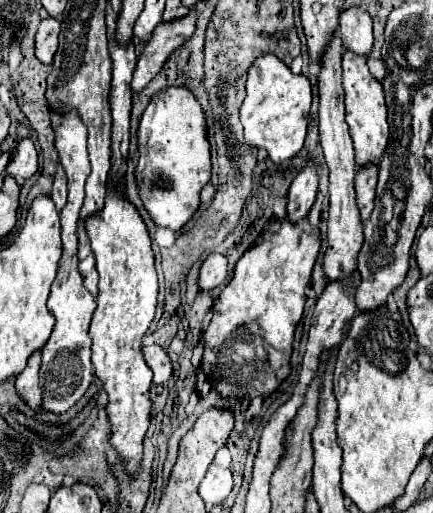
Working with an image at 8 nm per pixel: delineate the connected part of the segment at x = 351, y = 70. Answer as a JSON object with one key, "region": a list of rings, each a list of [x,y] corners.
{"region":[[[344,52],[342,68],[344,68],[342,84],[346,92],[346,124],[350,128],[350,136],[356,150],[356,166],[364,168],[370,164],[380,164],[382,152],[388,142],[388,114],[386,114],[382,84],[374,80],[372,74],[368,72],[368,64],[364,56]]]}

